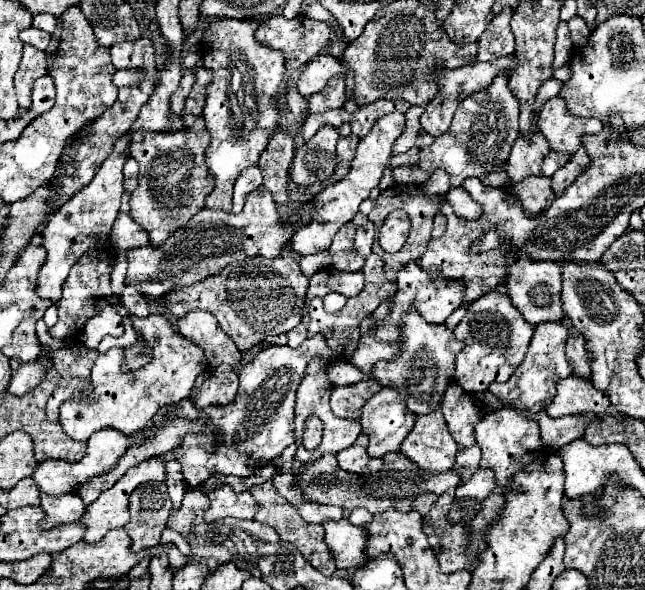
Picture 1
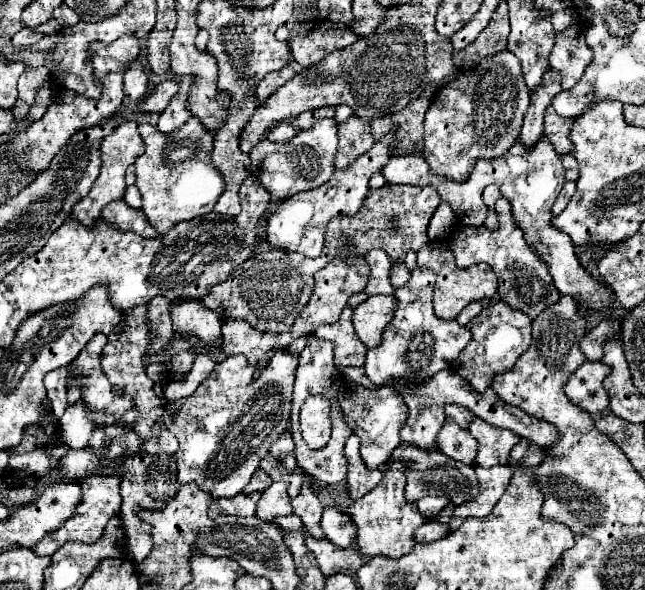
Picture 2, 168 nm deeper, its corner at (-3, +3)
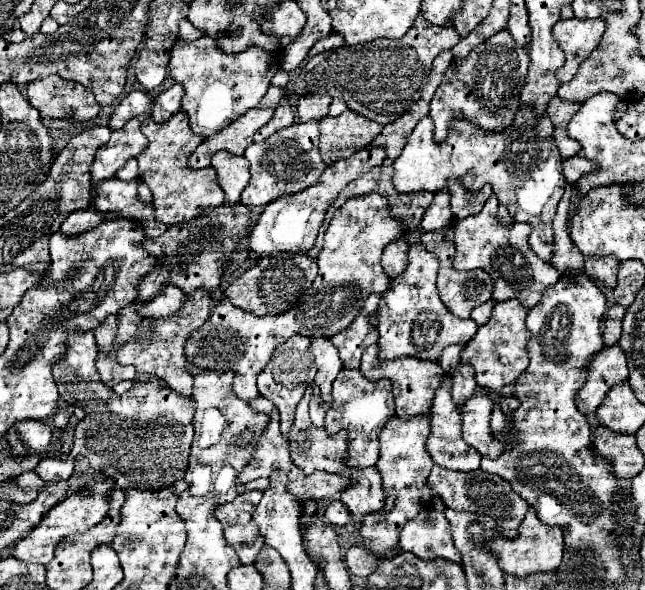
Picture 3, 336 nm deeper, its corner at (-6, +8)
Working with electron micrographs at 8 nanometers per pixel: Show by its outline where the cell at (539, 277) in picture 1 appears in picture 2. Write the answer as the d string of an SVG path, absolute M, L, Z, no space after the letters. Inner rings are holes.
M500 197L494 205L498 215L498 229L488 227L458 227L452 239L452 253L456 257L458 267L470 267L474 261L488 263L498 277L498 293L502 301L506 301L512 309L526 313L530 319L538 317L544 309L554 305L560 299L558 289L548 273L548 265L540 259L540 255L526 243L524 231L516 227L512 217L512 207L506 197Z

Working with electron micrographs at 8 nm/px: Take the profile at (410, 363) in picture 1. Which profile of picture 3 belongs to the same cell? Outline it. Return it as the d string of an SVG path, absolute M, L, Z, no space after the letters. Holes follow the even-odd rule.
M421 228L405 236L405 242L409 246L407 266L379 300L379 310L377 310L379 314L377 330L379 330L379 350L381 350L379 358L415 356L415 358L435 360L443 348L451 344L467 344L467 340L471 340L477 332L477 324L471 318L461 320L453 316L447 310L447 306L441 302L435 286L439 260L435 258L435 254L423 248L421 236L423 236Z

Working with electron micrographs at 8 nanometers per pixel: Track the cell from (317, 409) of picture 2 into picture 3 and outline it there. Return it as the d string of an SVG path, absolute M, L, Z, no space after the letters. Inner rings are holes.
M343 368L333 382L333 398L335 402L331 408L327 408L327 414L325 414L325 428L329 434L347 430L349 450L343 460L345 466L349 468L375 466L379 460L379 438L377 436L383 430L383 424L387 424L387 420L395 414L391 382L387 378L369 382L359 370Z

